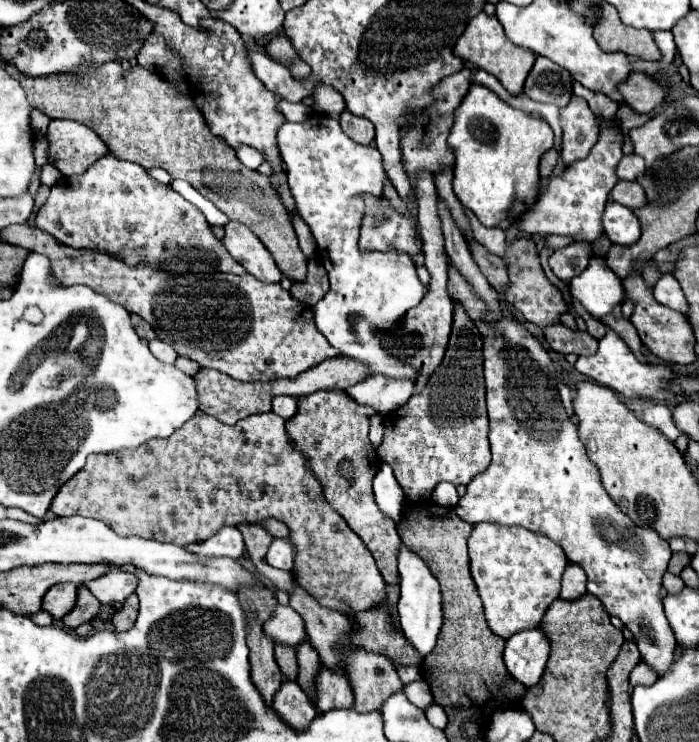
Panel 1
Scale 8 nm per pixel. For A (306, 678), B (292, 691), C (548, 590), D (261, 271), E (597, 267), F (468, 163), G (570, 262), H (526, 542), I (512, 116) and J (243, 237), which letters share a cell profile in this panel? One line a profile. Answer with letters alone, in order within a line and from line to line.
A
B
C H
D J
E
F I
G

